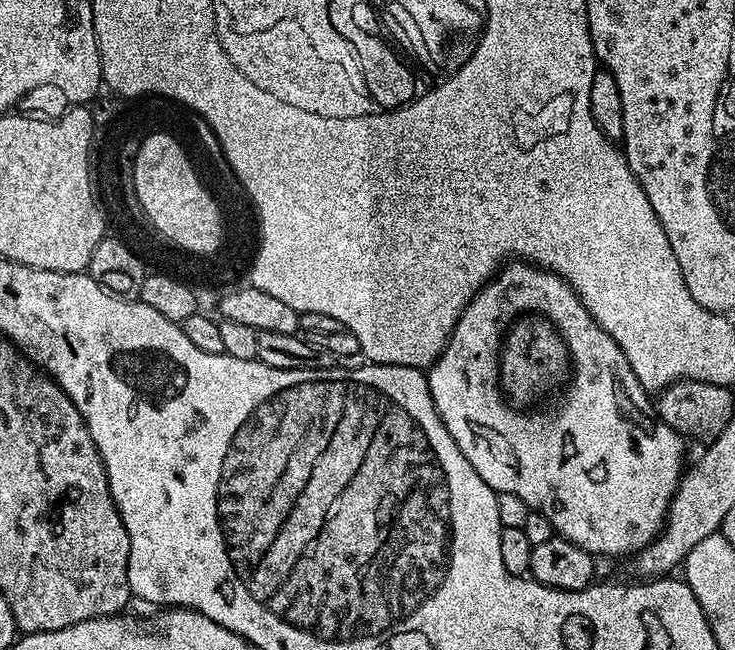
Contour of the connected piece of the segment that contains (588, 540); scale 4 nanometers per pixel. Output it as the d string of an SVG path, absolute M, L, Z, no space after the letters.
M527 262L505 263L468 303L466 310L462 310L454 330L448 336L447 348L427 369L426 375L432 401L446 430L450 430L450 438L458 442L458 450L466 454L466 462L470 462L470 466L478 470L478 478L482 478L482 482L490 485L497 494L505 492L522 498L522 502L526 502L531 511L543 514L550 521L555 535L574 542L574 546L582 546L582 550L589 552L593 558L631 557L659 537L685 467L685 441L673 428L666 426L666 422L660 420L649 392L638 382L634 370L630 370L630 362L626 362L626 354L622 354L618 342L614 342L614 338L606 334L602 326L598 326L596 319L588 313L580 300L579 294L561 276Z

